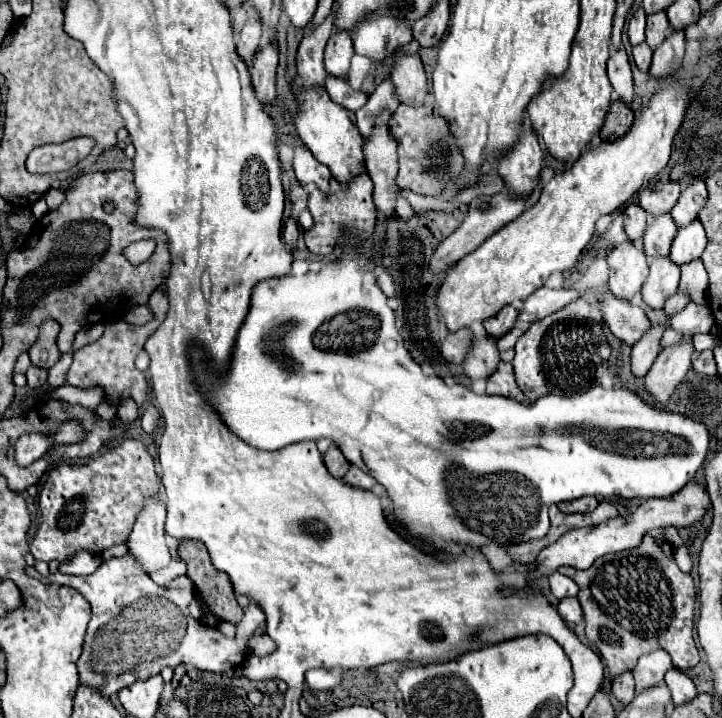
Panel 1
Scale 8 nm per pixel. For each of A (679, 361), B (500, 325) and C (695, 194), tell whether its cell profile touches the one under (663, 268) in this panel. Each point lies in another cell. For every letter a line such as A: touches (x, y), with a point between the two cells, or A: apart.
A: apart
B: apart
C: apart

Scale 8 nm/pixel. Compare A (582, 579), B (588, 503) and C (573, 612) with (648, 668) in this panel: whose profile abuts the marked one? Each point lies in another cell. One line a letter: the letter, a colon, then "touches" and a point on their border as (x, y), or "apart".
A: touches (652, 651)
B: apart
C: apart

